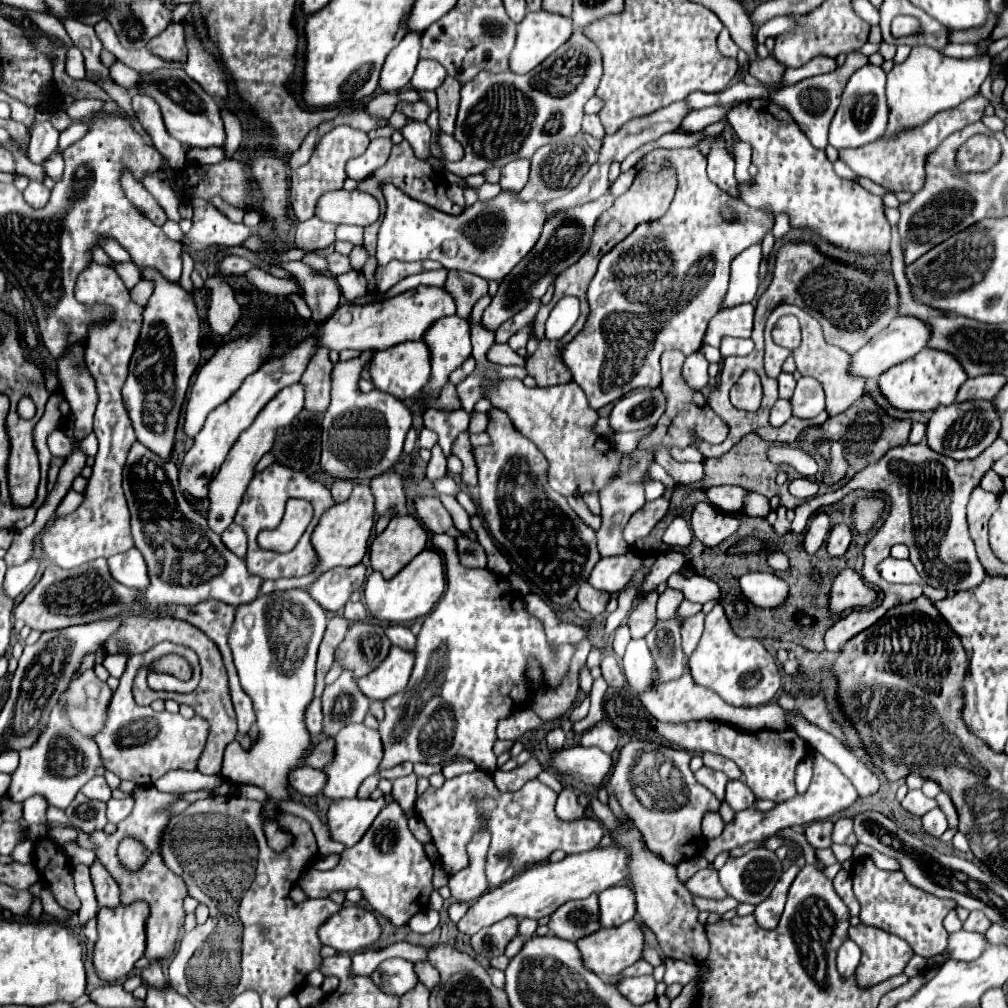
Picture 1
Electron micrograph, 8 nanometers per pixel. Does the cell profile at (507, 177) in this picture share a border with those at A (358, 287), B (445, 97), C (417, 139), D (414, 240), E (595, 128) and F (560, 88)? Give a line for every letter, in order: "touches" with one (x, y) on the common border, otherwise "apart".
A: apart
B: apart
C: apart
D: touches (510, 190)
E: apart
F: touches (515, 159)

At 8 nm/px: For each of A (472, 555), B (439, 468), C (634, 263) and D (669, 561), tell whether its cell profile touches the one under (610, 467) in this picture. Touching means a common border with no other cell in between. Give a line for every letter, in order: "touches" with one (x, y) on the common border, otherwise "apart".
A: apart
B: apart
C: touches (586, 395)
D: apart

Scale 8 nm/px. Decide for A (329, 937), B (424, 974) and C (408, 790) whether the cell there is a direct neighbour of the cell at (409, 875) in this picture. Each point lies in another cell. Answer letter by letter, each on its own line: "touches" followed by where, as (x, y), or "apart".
A: touches (372, 909)
B: apart
C: touches (398, 804)

